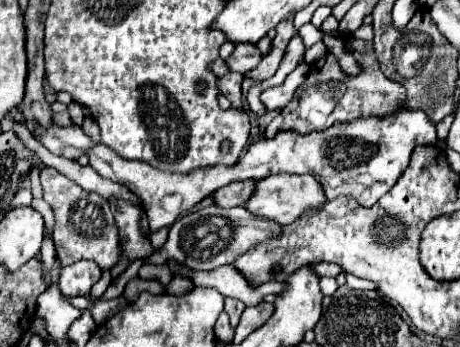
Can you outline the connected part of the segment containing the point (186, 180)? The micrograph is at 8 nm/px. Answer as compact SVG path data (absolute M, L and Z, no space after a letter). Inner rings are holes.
M402 110L396 116L360 118L354 122L334 124L326 130L310 132L310 134L298 134L296 130L282 130L274 138L262 138L250 144L246 154L232 166L214 164L214 166L192 170L190 174L172 174L172 172L156 170L146 162L126 160L118 156L112 148L92 142L92 138L86 136L80 126L68 126L68 128L56 124L52 124L50 128L38 126L32 134L52 154L70 160L78 160L82 154L86 154L89 164L98 174L104 178L112 178L114 182L122 182L128 190L138 194L148 216L150 232L168 228L178 220L182 212L188 212L192 206L196 206L206 196L210 196L212 192L216 192L218 188L230 182L258 180L264 178L266 174L278 174L278 172L312 174L322 184L328 200L344 194L354 198L360 206L370 208L376 204L380 196L384 196L396 184L396 180L400 178L400 174L410 162L412 150L418 144L434 144L438 140L434 124L430 124L428 116L422 110Z

